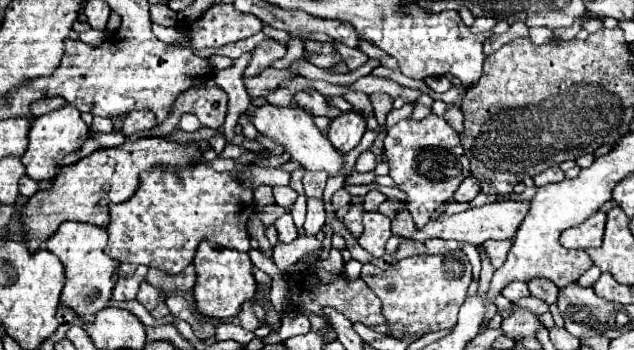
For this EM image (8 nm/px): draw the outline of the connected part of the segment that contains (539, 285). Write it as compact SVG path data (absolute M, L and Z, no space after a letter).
M534 278L528 282L530 294L545 301L548 305L557 301L559 289L550 280L545 278Z

